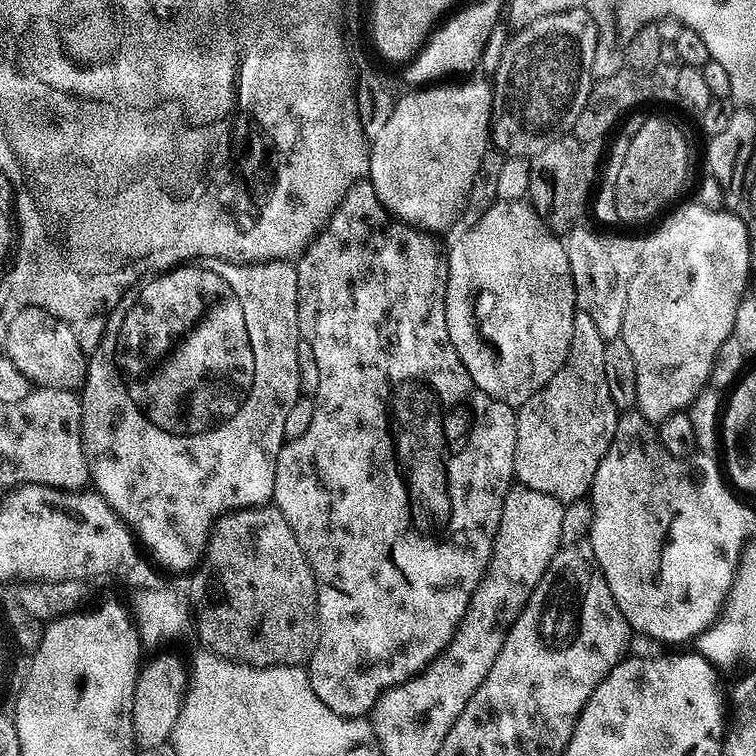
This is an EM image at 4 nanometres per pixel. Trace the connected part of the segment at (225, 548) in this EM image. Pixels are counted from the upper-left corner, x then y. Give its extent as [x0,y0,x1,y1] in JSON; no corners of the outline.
[186,506,316,668]

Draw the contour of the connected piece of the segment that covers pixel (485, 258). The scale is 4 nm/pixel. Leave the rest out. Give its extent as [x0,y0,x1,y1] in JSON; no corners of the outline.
[446,200,578,406]

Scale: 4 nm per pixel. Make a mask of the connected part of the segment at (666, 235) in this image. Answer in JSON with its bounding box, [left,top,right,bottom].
[619,203,750,426]

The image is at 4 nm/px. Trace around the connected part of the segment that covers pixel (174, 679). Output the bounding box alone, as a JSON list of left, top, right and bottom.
[132,652,190,749]

